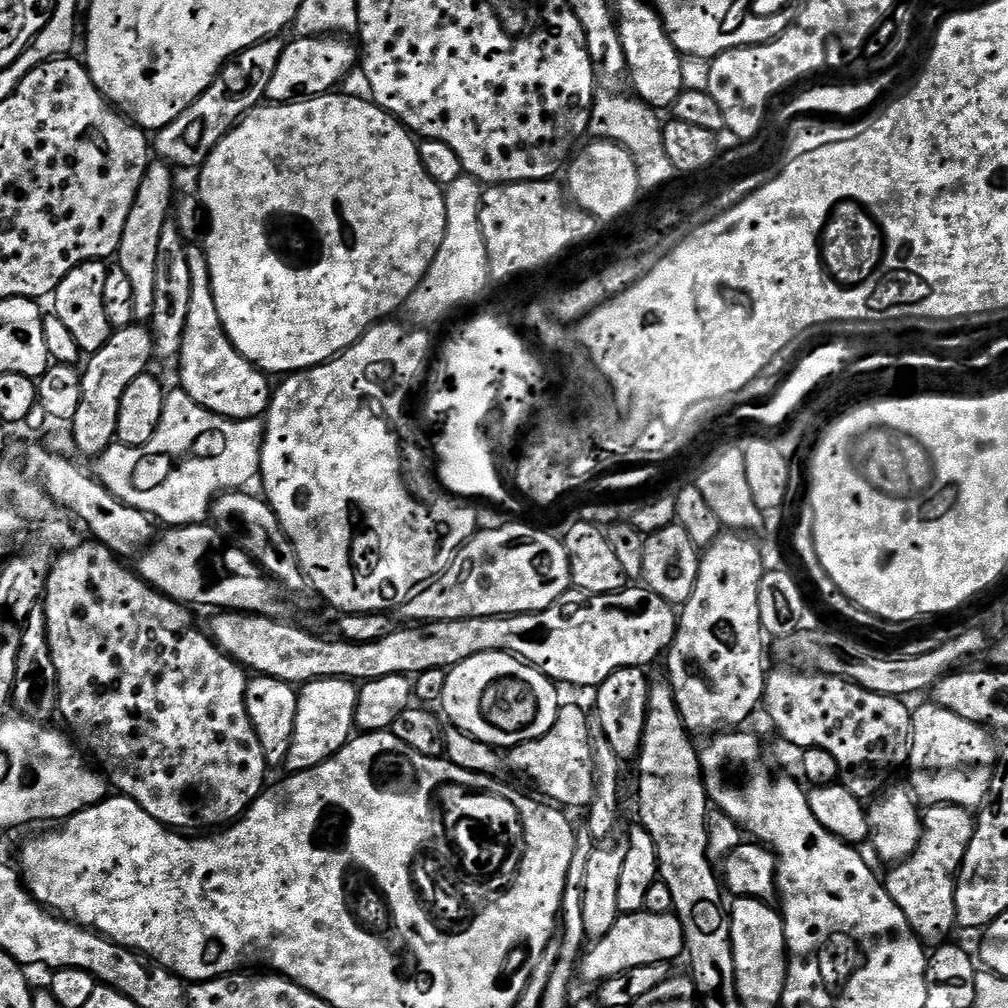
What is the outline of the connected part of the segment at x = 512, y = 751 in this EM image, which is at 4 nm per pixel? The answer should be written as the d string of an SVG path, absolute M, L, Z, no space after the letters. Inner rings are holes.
M565 703L554 726L550 726L550 730L542 734L542 738L534 738L530 742L522 742L507 749L507 767L509 764L514 771L533 780L540 787L539 795L547 798L553 805L563 806L565 809L587 809L596 793L596 761L592 759L589 719L589 713L584 713L578 705Z

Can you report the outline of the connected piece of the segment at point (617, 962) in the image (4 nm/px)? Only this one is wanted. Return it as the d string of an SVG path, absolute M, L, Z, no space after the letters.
M625 912L610 926L610 930L602 937L593 939L590 947L581 955L578 961L578 972L588 980L603 982L609 976L617 976L626 970L634 970L643 964L660 964L672 962L676 955L684 952L684 931L682 922L672 912Z

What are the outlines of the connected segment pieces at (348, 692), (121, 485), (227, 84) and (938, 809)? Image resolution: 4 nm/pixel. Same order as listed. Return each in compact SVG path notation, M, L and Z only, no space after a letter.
M338 678L311 680L299 689L294 738L290 742L290 754L286 765L289 773L317 768L335 752L344 748L354 732L357 691L357 685L353 681Z
M173 388L173 392L171 389L165 395L162 418L158 422L158 430L154 430L154 438L137 448L119 442L112 443L102 455L95 457L94 475L117 500L123 500L126 506L142 510L161 525L202 524L209 519L212 501L217 496L243 489L251 480L257 479L264 441L264 422L260 418L228 420L225 416L198 406L198 402L194 402L194 398L190 398L190 394L186 394L183 388Z
M269 38L250 46L240 53L235 60L228 61L214 82L198 99L170 126L162 126L154 132L154 152L163 163L173 169L193 168L199 170L210 158L214 146L226 138L226 134L242 117L261 107L266 97L266 86L270 86L270 78L278 67L278 58L282 58L285 41L280 38Z
M933 804L922 812L923 835L916 849L899 861L886 876L890 898L906 914L914 934L928 946L939 946L958 928L955 906L956 877L967 847L974 838L976 820L973 813L957 804Z

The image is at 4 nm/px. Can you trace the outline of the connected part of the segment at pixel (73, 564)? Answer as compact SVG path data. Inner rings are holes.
M81 542L76 548L60 553L52 563L48 586L42 597L42 607L48 627L50 654L54 658L56 671L59 719L64 719L72 727L71 735L92 751L91 759L102 769L109 785L119 795L128 796L138 802L138 806L142 806L142 810L146 810L150 818L173 830L192 830L196 823L227 826L239 820L261 792L265 791L264 775L269 775L270 772L262 754L262 742L258 742L258 734L250 722L250 714L246 714L249 673L236 660L231 660L203 627L196 628L191 614L188 613L191 611L185 605L163 596L157 588L151 588L129 565L128 569L124 564L127 563L121 562L109 548L95 542ZM188 792L197 792L201 796L200 805L196 805L188 797Z

